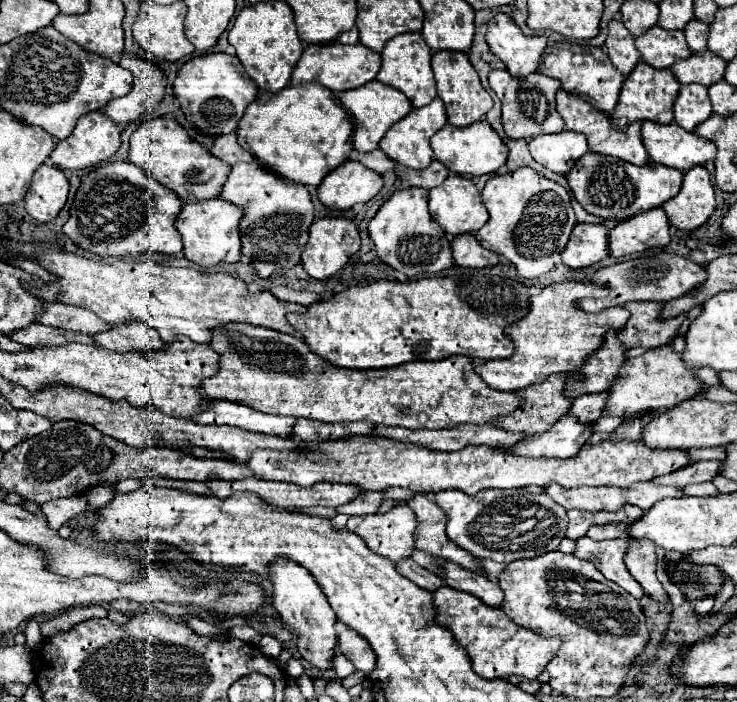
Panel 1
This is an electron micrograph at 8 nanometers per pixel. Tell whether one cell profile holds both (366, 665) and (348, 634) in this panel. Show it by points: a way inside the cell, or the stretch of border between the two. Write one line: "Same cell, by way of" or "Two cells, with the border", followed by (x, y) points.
Same cell, by way of (356, 650)

